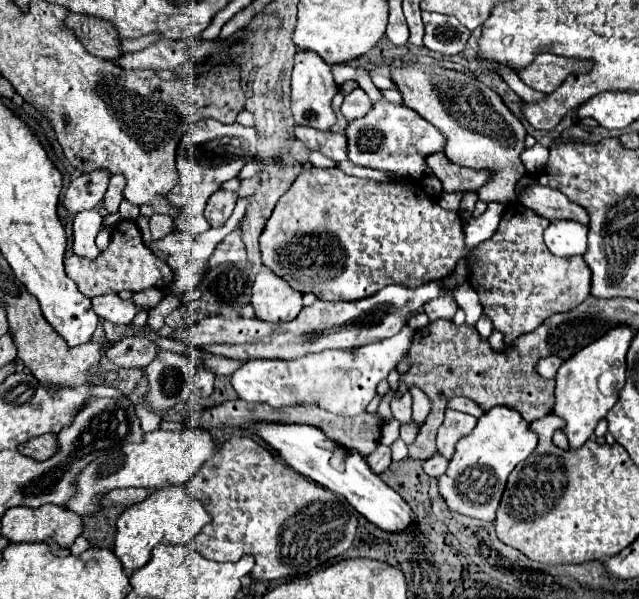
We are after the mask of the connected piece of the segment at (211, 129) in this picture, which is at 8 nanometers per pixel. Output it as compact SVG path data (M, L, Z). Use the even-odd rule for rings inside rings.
M202 120L200 124L196 124L196 128L192 128L192 132L184 136L176 154L176 168L180 172L182 194L190 198L190 208L184 208L182 214L178 216L180 226L184 226L184 230L200 234L210 228L210 224L202 214L206 200L224 182L236 178L238 172L244 168L244 164L254 160L258 140L260 136L254 128L244 128L238 122L222 124L218 120Z

